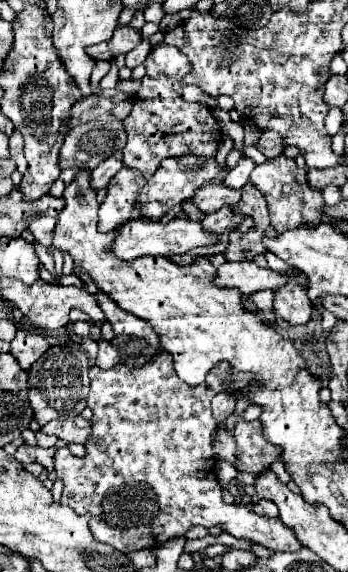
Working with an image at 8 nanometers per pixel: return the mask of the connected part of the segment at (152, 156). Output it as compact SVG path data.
M155 46L145 60L147 76L141 82L133 100L131 114L123 120L127 124L127 148L123 148L123 164L139 170L151 178L161 160L169 156L215 156L221 142L221 128L207 106L189 104L181 98L181 80L191 72L191 62L175 46Z

